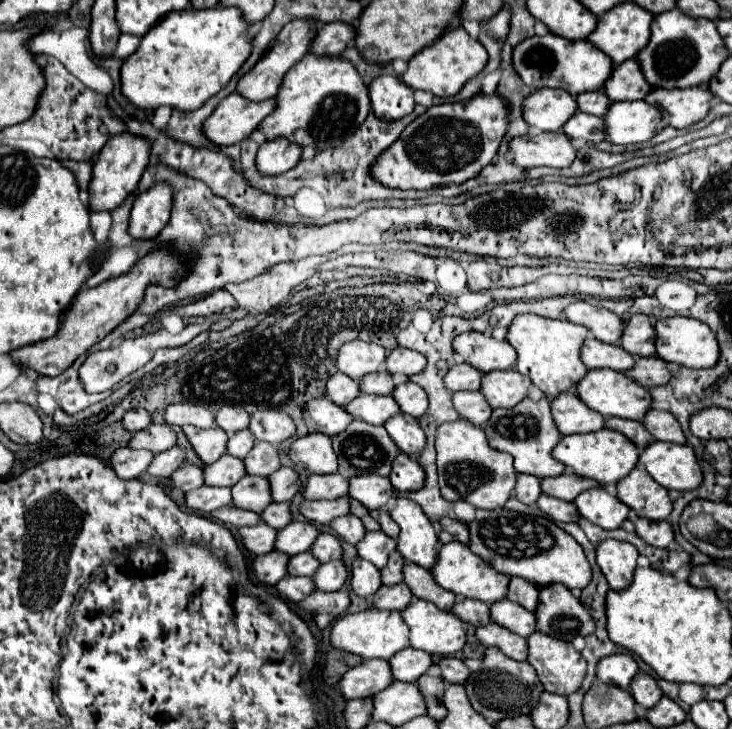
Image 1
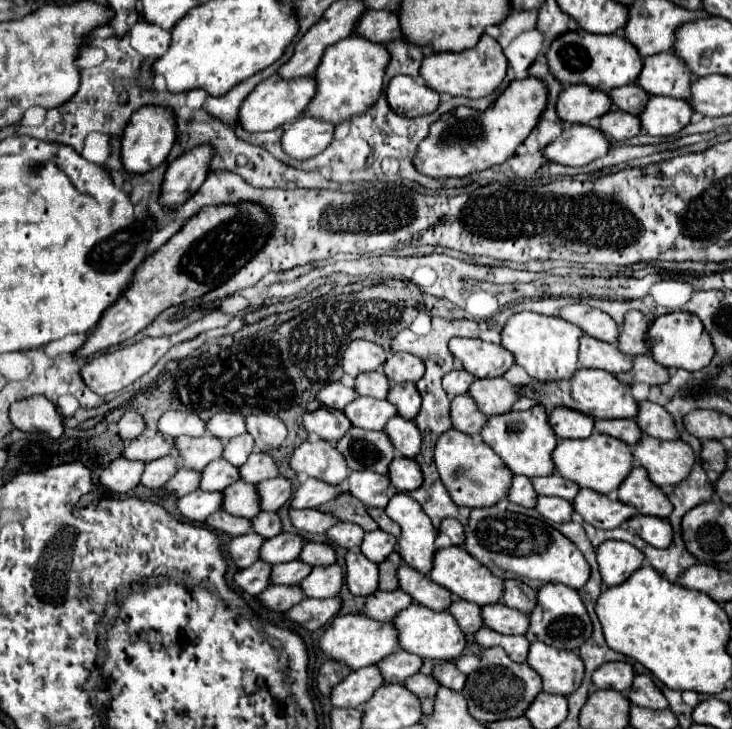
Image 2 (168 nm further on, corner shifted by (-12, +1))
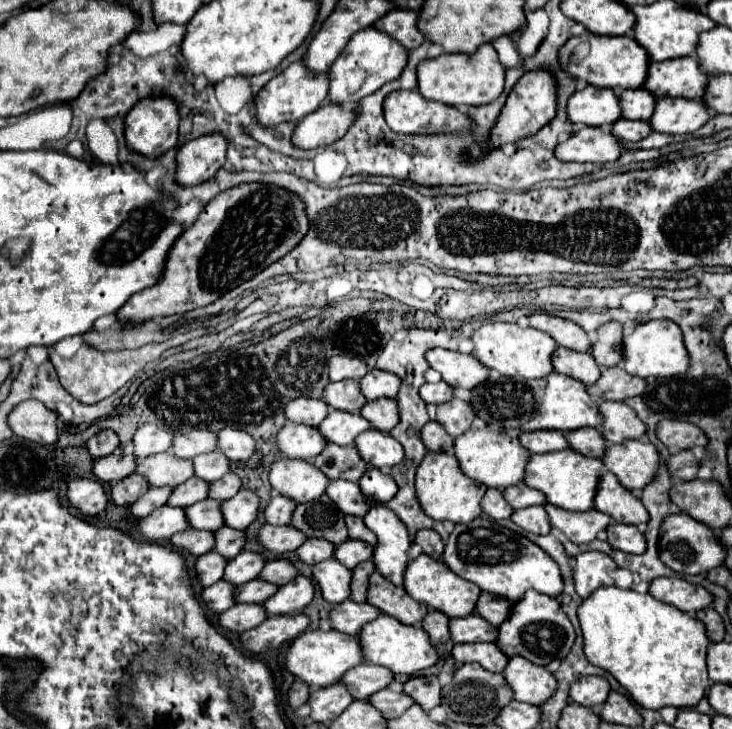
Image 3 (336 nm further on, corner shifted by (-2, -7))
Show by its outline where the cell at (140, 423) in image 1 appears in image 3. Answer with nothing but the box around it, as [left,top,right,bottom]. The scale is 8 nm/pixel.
[86,430,120,458]

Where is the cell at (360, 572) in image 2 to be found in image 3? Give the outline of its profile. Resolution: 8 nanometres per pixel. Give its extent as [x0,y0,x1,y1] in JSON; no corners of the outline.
[314,558,352,604]

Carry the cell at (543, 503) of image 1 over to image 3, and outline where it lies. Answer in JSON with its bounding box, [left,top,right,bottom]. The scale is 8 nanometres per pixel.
[512,506,552,534]

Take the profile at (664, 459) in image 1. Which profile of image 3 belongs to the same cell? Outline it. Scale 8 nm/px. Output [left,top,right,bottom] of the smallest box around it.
[604,440,660,490]

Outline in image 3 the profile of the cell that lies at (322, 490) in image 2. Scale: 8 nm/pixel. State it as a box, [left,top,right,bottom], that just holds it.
[264,494,296,526]

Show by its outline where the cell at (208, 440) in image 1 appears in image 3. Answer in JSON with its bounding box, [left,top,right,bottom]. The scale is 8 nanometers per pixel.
[136,452,194,486]

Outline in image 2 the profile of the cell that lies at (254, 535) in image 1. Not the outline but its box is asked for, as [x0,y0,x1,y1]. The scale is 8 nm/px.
[226,532,264,568]

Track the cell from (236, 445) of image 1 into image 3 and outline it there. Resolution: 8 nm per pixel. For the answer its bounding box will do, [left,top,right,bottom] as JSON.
[194,450,230,482]

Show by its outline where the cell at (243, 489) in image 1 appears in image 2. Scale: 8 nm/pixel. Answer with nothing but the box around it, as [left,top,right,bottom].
[222,480,260,518]

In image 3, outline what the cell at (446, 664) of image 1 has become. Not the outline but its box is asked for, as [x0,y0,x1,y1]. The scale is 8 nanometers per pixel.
[404,676,440,710]

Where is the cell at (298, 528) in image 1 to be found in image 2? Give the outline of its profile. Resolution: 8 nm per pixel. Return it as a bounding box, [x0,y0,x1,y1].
[260,534,304,564]

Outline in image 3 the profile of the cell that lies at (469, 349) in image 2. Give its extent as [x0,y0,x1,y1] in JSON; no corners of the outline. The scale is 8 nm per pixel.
[426,348,490,388]

